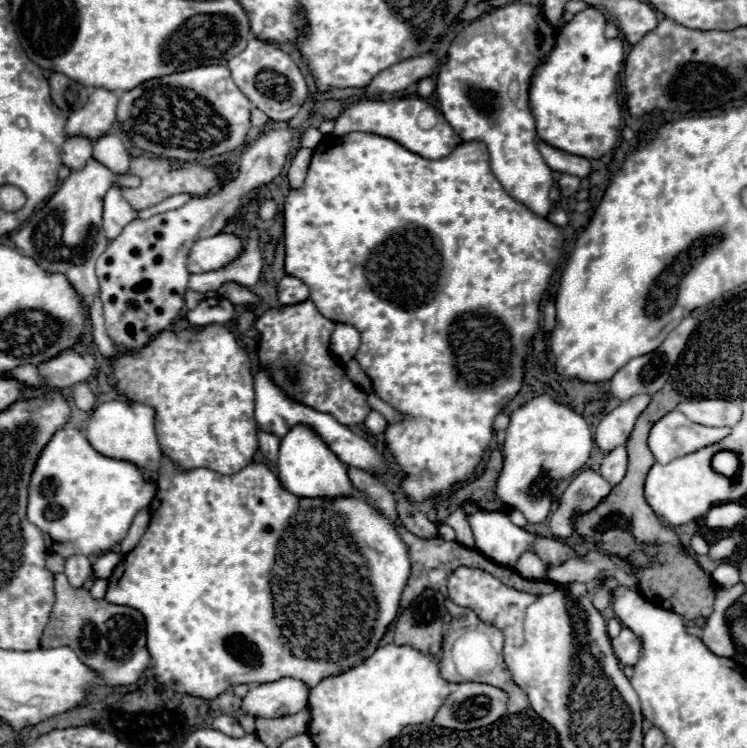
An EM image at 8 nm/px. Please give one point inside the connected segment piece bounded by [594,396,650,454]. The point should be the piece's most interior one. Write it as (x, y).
(614, 430)

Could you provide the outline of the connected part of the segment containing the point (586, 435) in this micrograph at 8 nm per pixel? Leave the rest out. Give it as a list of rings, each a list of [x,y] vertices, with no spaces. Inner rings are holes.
[[[542,394],[532,398],[530,402],[526,402],[524,406],[516,408],[510,414],[510,424],[506,428],[506,440],[502,446],[502,454],[504,454],[504,466],[502,472],[496,480],[496,496],[508,506],[508,508],[516,508],[524,514],[524,518],[530,524],[538,524],[544,522],[552,510],[552,494],[558,488],[558,484],[566,478],[570,478],[574,472],[578,472],[592,450],[592,434],[590,428],[586,424],[586,420],[576,414],[572,408],[554,402],[550,396]]]

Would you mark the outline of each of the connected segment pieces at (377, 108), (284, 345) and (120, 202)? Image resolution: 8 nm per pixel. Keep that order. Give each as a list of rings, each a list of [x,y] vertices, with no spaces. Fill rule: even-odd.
[[[410,96],[410,98],[390,98],[390,100],[374,100],[374,98],[352,98],[346,102],[342,114],[336,118],[336,126],[332,130],[334,136],[346,136],[350,132],[370,132],[384,138],[390,138],[410,152],[420,154],[428,160],[440,160],[452,154],[456,146],[462,144],[460,136],[454,128],[444,120],[444,116],[434,110],[428,102]],[[430,114],[432,126],[424,126],[422,120]]]
[[[310,300],[304,304],[270,308],[256,318],[254,326],[260,332],[258,366],[270,374],[272,382],[282,388],[290,400],[332,414],[344,426],[362,424],[366,420],[372,410],[366,392],[346,376],[344,364],[334,360],[328,350],[330,334],[336,324],[320,316]]]
[[[110,188],[104,196],[104,232],[108,240],[114,240],[126,224],[130,224],[138,212],[122,198],[118,188]]]

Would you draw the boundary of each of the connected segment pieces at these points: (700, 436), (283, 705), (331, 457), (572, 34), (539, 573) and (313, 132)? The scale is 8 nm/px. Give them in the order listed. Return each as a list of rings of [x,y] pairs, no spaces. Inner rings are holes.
[[[672,410],[652,426],[648,446],[656,462],[668,464],[674,458],[716,444],[728,434],[730,428],[708,428],[702,424],[694,424],[680,410]]]
[[[284,678],[272,684],[258,684],[242,698],[242,714],[254,718],[282,718],[298,714],[308,706],[308,688],[300,680]]]
[[[296,426],[282,438],[280,456],[278,456],[278,476],[282,486],[298,498],[348,498],[354,494],[352,482],[348,480],[346,466],[338,460],[336,454],[312,432],[308,426]]]
[[[590,6],[578,12],[574,20],[564,26],[564,36],[556,38],[556,48],[552,56],[548,56],[548,64],[536,72],[529,94],[538,138],[584,158],[602,158],[608,154],[622,126],[614,78],[623,69],[625,53],[620,38],[604,38],[604,26],[606,18],[598,8]]]
[[[528,551],[518,560],[516,570],[518,570],[518,574],[522,578],[528,578],[528,580],[544,580],[546,566],[534,552]]]
[[[308,128],[306,132],[300,134],[298,144],[300,144],[300,148],[316,148],[320,140],[322,140],[322,134],[316,128]]]

